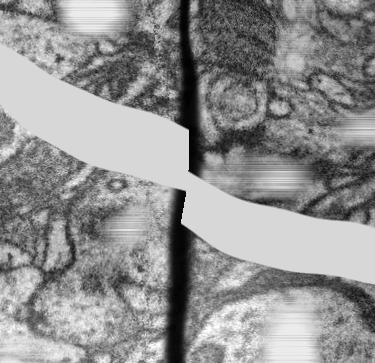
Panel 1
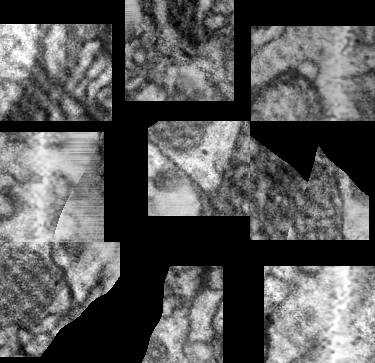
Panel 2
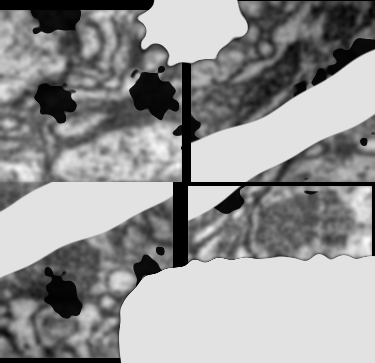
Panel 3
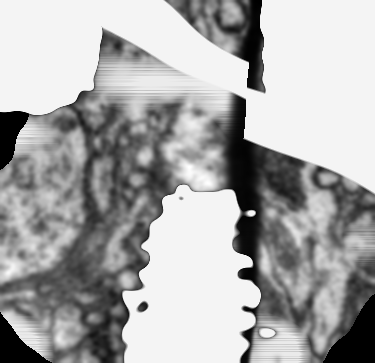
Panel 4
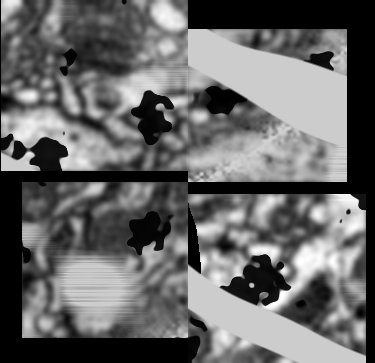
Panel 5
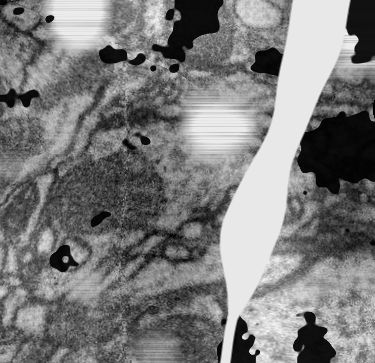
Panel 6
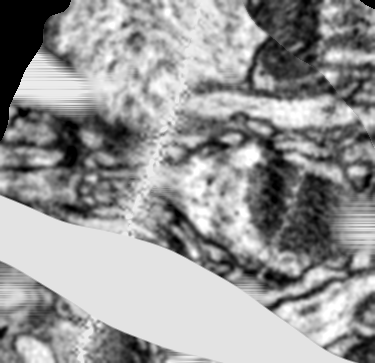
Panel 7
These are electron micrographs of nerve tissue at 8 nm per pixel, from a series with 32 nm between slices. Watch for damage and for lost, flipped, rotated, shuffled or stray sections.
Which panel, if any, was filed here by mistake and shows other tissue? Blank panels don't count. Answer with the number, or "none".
none

